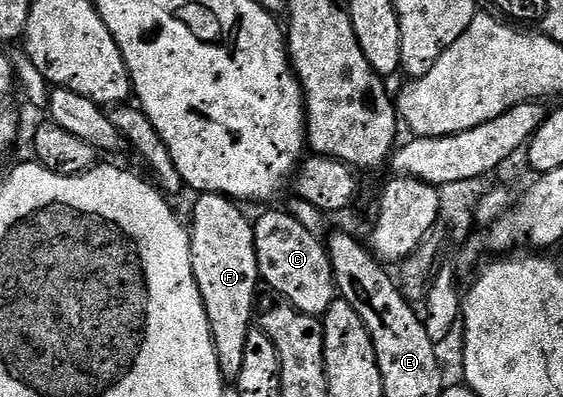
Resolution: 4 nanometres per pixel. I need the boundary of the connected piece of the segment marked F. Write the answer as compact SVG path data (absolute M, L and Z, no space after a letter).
M202 193L197 196L198 199L194 203L194 227L189 228L190 232L190 260L192 261L192 273L196 277L196 285L200 289L200 297L204 301L204 309L208 313L208 325L212 333L212 341L216 349L216 361L220 365L220 373L223 380L236 381L240 377L240 369L244 365L244 345L248 341L248 333L252 329L252 324L256 319L256 302L254 298L258 295L258 287L260 288L260 280L258 278L258 262L256 261L256 249L254 248L254 225L253 222L241 211L239 204L235 200L225 195L211 195Z

